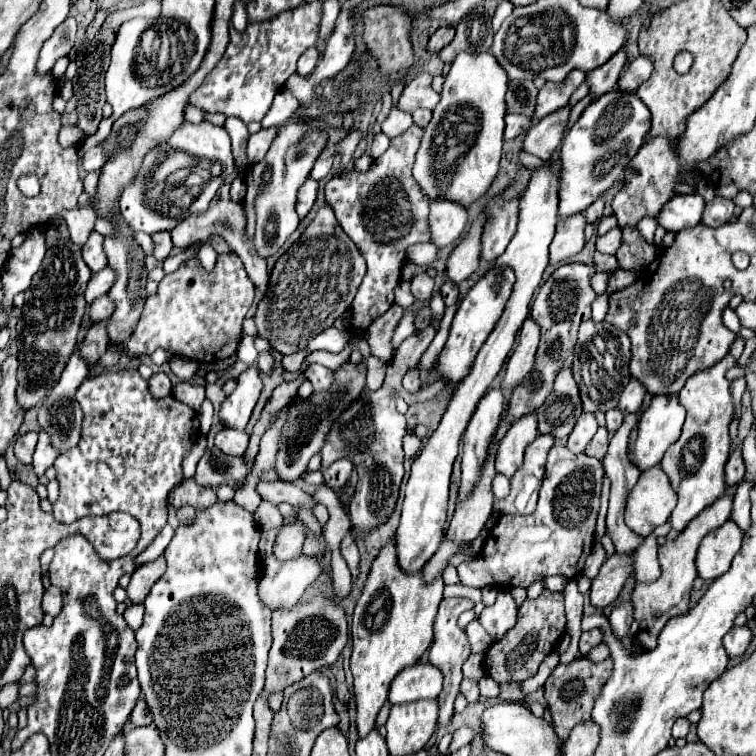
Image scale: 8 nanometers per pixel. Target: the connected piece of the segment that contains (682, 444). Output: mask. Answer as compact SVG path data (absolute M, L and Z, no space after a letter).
M728 353L716 365L690 375L686 385L678 393L682 405L688 411L686 423L678 443L674 443L666 451L660 463L660 467L670 477L672 487L676 489L676 495L678 495L678 505L670 515L670 523L678 531L682 531L700 511L712 505L726 491L724 465L730 455L728 427L734 417L734 403L732 403L730 381L726 379L726 371L732 369L734 365L736 365L736 359Z

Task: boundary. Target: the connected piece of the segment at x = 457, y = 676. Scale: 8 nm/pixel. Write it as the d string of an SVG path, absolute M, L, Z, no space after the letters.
M454 597L454 599L444 599L440 603L440 609L438 609L438 617L436 617L436 625L434 625L434 643L428 651L428 663L438 667L444 675L444 687L442 687L442 693L438 695L438 705L440 705L440 717L438 721L442 725L446 725L452 717L452 705L454 705L454 699L458 695L458 687L460 687L460 681L462 681L462 665L464 661L468 659L470 655L470 645L466 641L466 633L458 627L458 617L466 611L466 609L474 609L474 601L466 599L466 597Z

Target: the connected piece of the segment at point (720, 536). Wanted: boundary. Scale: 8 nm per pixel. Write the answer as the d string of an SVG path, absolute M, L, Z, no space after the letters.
M728 519L720 529L714 529L706 539L702 539L696 557L698 577L704 581L714 581L724 575L740 547L742 529L732 519Z

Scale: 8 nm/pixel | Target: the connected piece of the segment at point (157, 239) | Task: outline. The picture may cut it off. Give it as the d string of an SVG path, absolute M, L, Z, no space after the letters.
M170 231L154 233L152 239L154 239L154 257L156 257L158 261L164 261L164 259L170 255L170 249L172 249L172 237L170 237Z

